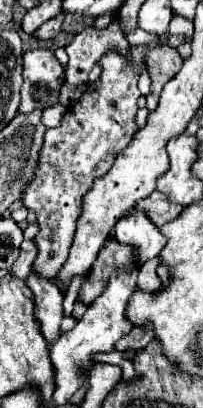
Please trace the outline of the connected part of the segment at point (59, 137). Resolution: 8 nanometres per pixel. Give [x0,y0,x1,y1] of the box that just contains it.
[23,45,151,279]

